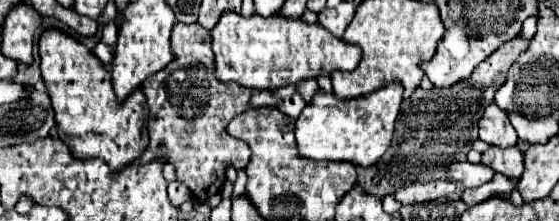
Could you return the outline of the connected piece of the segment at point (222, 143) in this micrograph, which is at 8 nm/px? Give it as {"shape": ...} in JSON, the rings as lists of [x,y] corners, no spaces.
{"shape":[[[176,23],[172,29],[172,53],[174,61],[168,63],[162,71],[144,81],[142,93],[148,103],[148,135],[150,145],[138,159],[140,163],[150,163],[152,159],[164,159],[176,167],[176,179],[184,183],[196,201],[208,201],[212,195],[220,191],[226,183],[226,167],[234,167],[236,171],[246,169],[250,159],[250,147],[240,139],[234,139],[226,133],[226,125],[240,113],[250,109],[252,91],[236,85],[236,83],[220,83],[214,77],[214,59],[210,49],[210,31],[200,27],[198,23],[186,25]]]}

